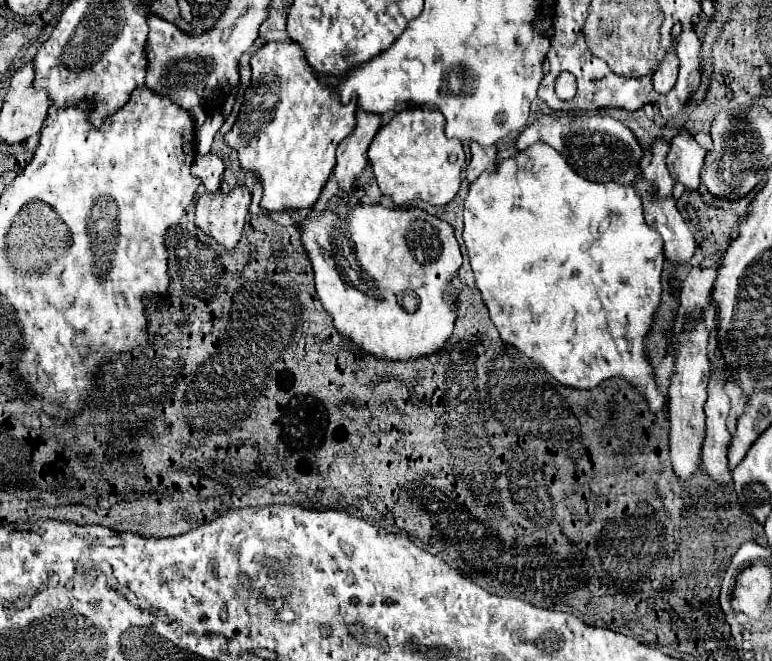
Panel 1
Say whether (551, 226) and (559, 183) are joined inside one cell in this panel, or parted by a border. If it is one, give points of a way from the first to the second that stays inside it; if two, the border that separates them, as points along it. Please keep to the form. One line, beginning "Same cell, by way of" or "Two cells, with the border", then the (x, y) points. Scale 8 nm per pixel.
Same cell, by way of (555, 205)

